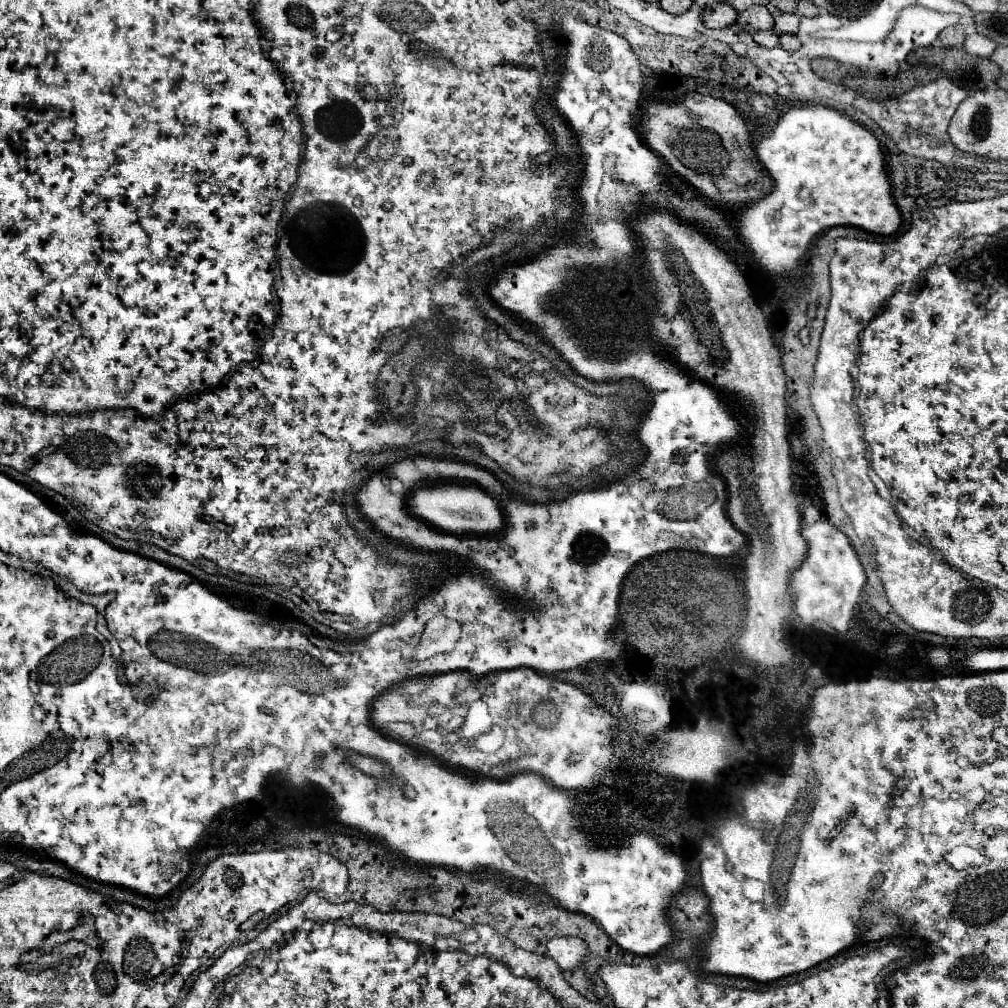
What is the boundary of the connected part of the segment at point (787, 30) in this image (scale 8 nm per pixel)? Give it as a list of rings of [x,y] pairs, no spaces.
[[[778,12],[778,30],[776,30],[776,24],[774,24],[774,32],[778,32],[778,34],[796,34],[798,32],[798,22],[800,22],[798,14]]]

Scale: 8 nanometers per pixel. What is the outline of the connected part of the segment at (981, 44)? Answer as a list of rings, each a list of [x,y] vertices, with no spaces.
[[[976,32],[970,34],[966,40],[964,40],[964,46],[962,46],[968,54],[972,56],[980,56],[980,58],[988,58],[990,52],[994,52],[996,44],[986,40],[986,36],[978,36]]]

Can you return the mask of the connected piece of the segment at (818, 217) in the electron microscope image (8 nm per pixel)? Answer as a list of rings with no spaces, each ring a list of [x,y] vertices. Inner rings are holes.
[[[800,106],[790,108],[776,124],[776,128],[766,136],[756,154],[760,162],[768,168],[774,178],[772,192],[748,204],[738,222],[738,234],[746,248],[750,248],[752,258],[772,274],[798,270],[800,258],[808,250],[812,238],[834,226],[858,226],[874,234],[894,234],[900,226],[900,212],[890,196],[890,182],[886,176],[884,156],[876,136],[870,136],[864,128],[858,128],[848,116],[826,106]]]

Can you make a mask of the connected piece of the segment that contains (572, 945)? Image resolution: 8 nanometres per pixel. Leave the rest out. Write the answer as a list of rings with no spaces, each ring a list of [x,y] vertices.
[[[552,938],[548,944],[548,956],[562,968],[574,970],[586,956],[586,944],[578,938]]]

